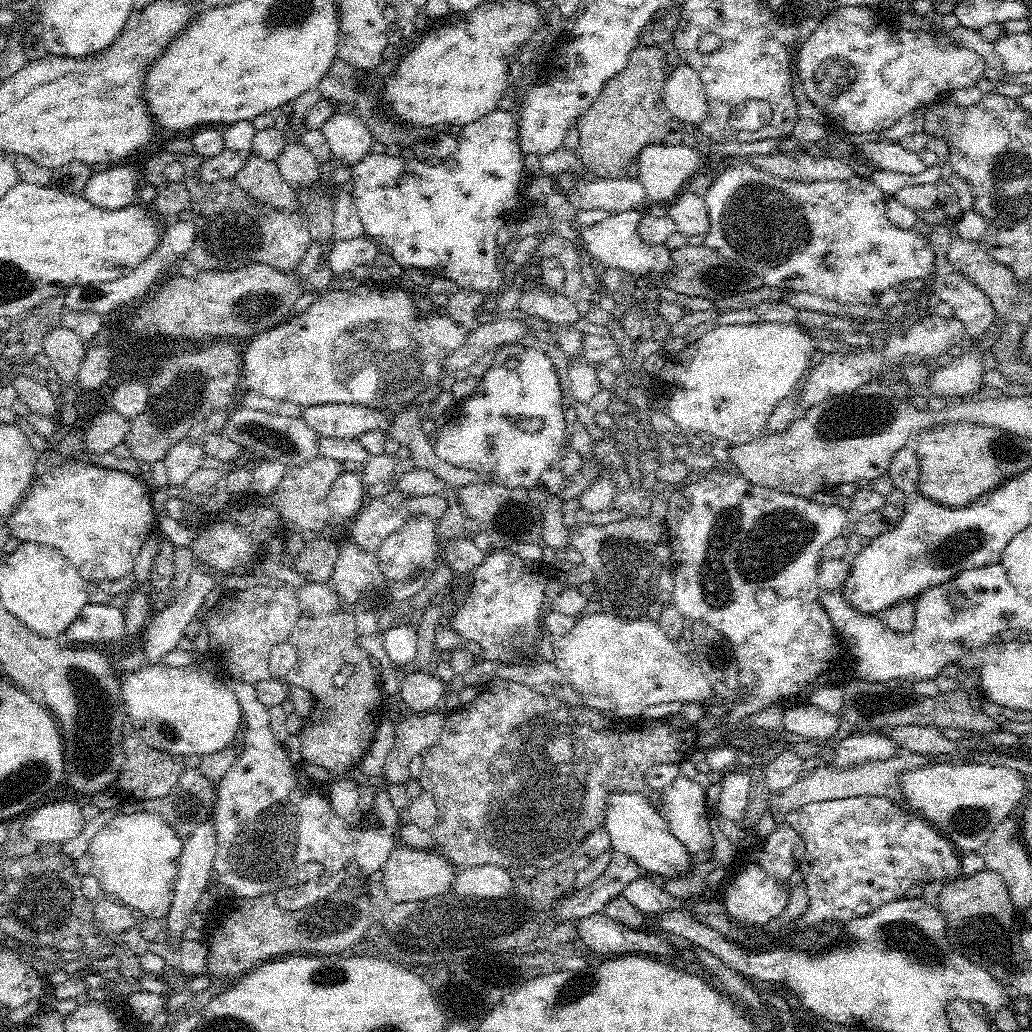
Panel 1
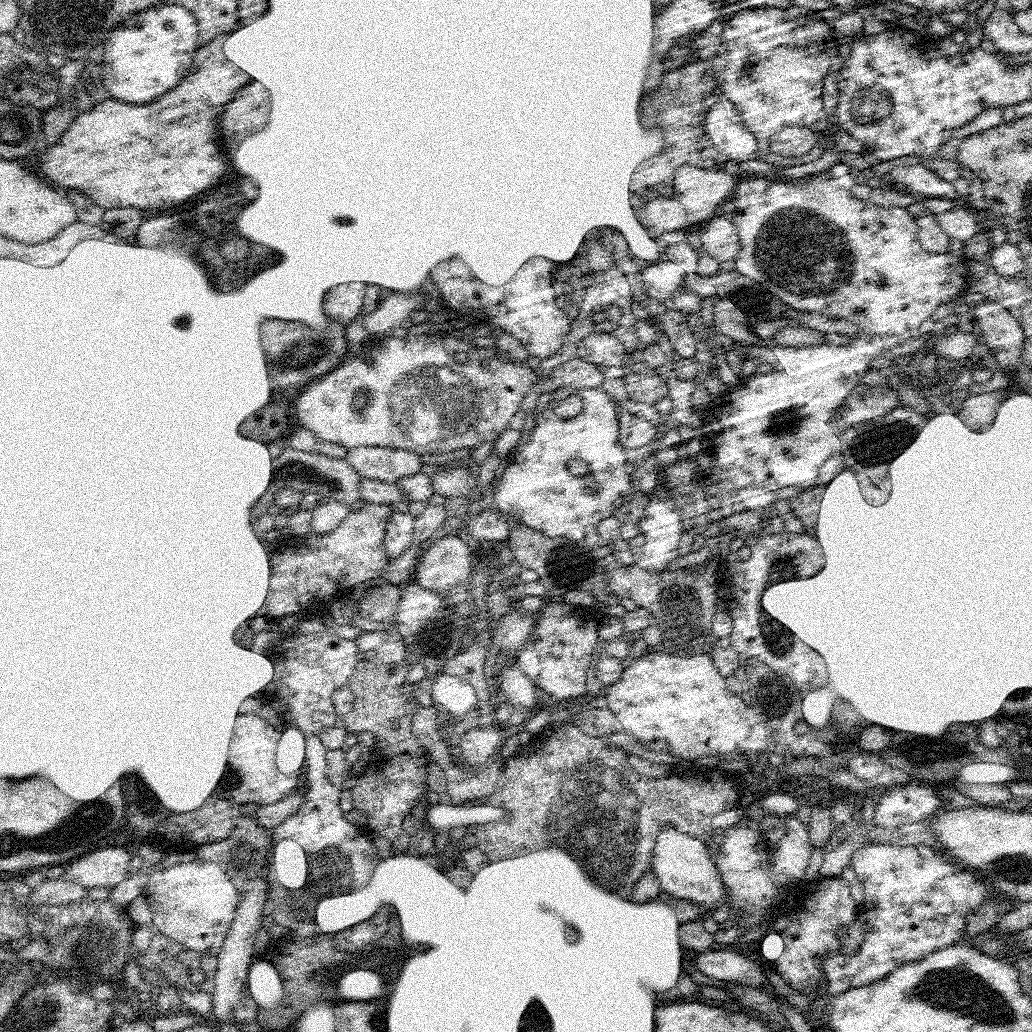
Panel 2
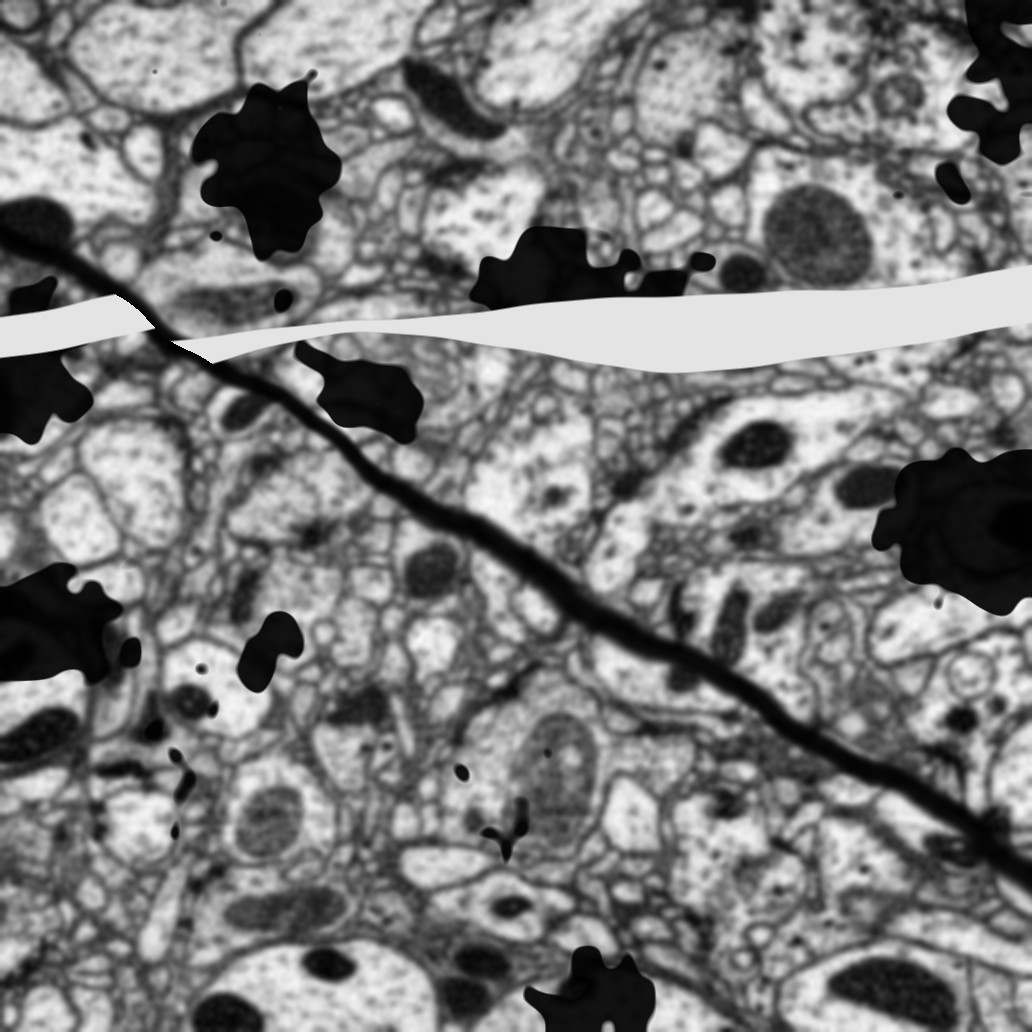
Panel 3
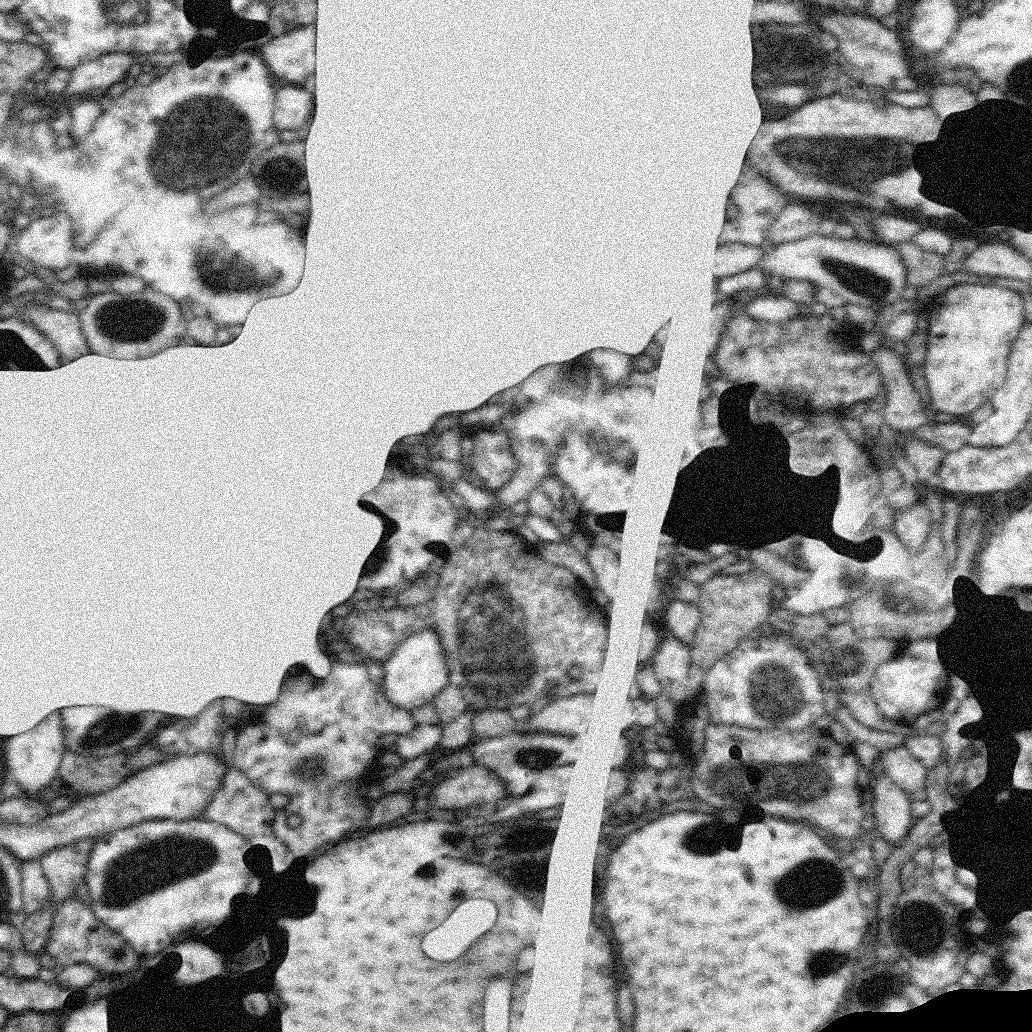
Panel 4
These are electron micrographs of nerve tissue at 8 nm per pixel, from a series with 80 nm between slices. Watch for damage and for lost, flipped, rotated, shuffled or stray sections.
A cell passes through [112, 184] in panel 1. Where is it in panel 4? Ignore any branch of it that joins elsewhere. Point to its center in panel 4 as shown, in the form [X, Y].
[935, 19]

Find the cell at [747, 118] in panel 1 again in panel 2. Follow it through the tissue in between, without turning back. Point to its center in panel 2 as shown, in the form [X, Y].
[899, 95]

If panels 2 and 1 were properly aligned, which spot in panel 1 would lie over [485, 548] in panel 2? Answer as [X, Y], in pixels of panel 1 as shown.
[429, 503]

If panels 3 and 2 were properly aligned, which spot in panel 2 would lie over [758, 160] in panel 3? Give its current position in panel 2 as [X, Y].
[738, 192]

